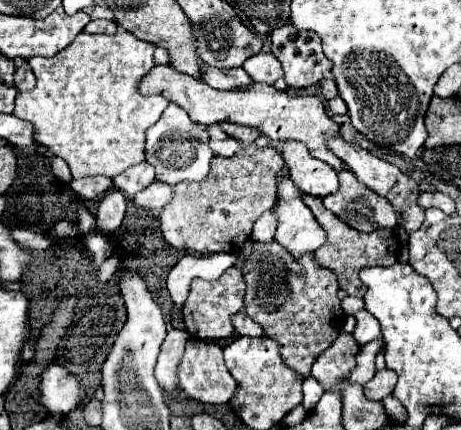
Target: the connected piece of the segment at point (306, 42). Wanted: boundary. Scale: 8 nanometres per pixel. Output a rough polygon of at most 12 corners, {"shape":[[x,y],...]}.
{"shape":[[284,25],[272,53],[292,89],[330,75],[316,33]]}

